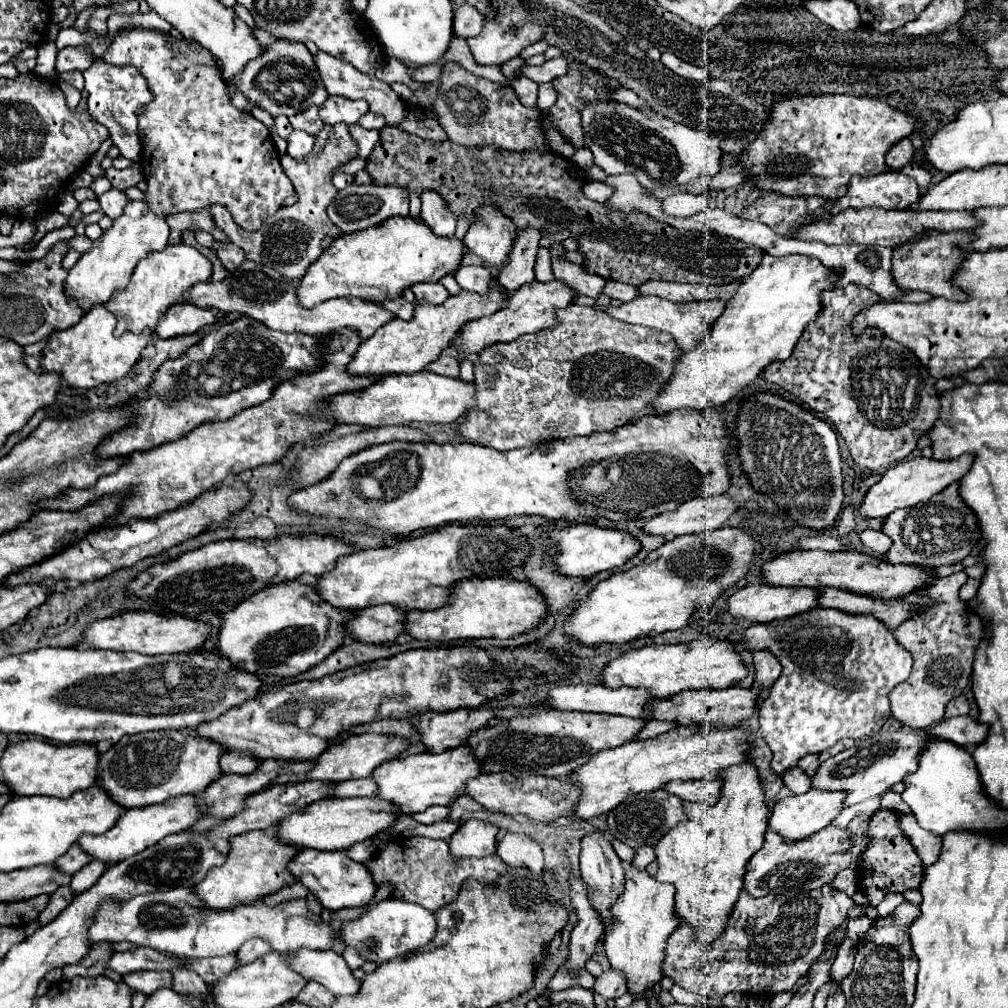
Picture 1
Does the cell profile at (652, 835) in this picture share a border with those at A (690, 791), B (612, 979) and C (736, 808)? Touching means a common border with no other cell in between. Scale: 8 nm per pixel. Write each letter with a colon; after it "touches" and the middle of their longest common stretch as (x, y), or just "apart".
A: touches (674, 794)
B: apart
C: touches (675, 826)

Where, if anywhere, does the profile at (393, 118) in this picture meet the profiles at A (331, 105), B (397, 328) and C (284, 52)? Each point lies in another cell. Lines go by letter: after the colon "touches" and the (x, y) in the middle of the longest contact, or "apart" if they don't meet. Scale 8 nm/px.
A: touches (353, 99)
B: apart
C: touches (319, 76)

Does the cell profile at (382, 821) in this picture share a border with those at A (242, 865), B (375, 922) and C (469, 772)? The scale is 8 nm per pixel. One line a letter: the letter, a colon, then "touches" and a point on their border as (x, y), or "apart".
A: touches (283, 843)
B: apart
C: touches (389, 803)

